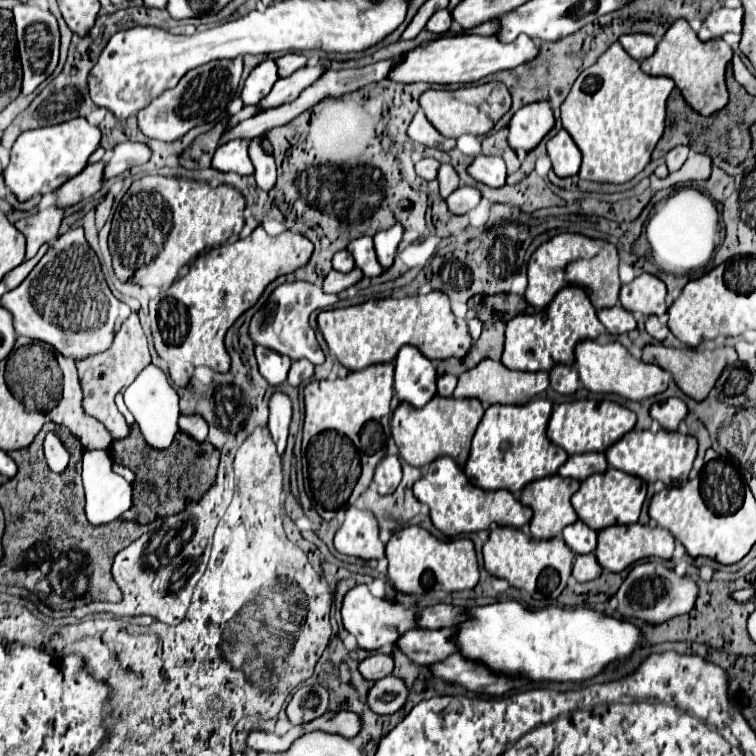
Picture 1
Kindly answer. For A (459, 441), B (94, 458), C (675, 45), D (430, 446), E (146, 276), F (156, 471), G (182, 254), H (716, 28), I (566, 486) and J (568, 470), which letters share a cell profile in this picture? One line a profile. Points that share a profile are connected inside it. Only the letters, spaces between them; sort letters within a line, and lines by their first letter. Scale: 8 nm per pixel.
A D
B
C
E G
F
H
I
J

